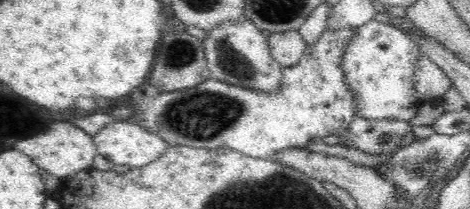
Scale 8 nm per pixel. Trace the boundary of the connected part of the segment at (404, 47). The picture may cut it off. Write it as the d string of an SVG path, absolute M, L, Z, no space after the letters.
M372 20L362 25L362 27L358 27L356 35L350 39L350 43L346 43L346 51L344 51L344 55L342 55L342 70L344 70L344 78L346 78L346 84L350 86L350 90L352 90L352 92L356 92L356 95L354 95L354 102L356 102L356 115L354 115L354 117L358 116L372 120L390 119L410 121L410 119L416 115L416 112L422 104L422 101L417 101L417 97L415 96L415 89L413 88L415 86L415 63L420 56L425 55L421 53L418 44L415 43L415 41L413 41L409 35L407 35L407 31L402 28L400 29L396 25Z

